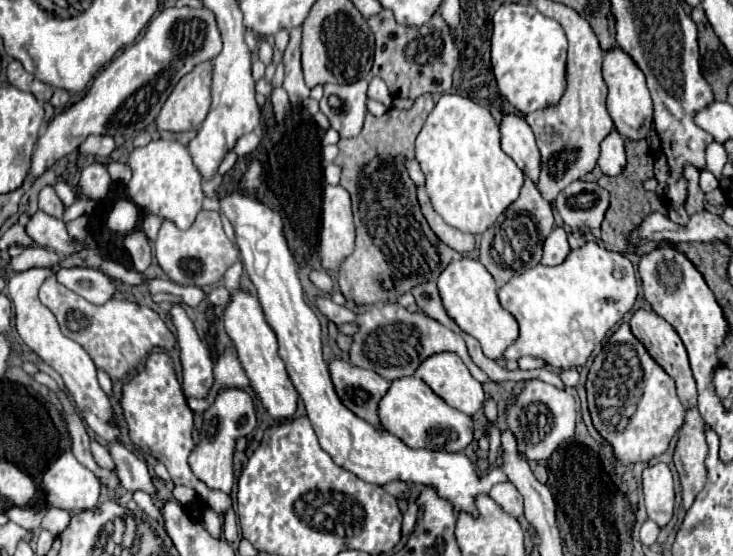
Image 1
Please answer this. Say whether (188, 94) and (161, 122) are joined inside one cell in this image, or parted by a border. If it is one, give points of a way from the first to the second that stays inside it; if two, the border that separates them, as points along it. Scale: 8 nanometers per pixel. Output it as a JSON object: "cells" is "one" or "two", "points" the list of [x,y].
{"cells":"one","points":[[171,103]]}

